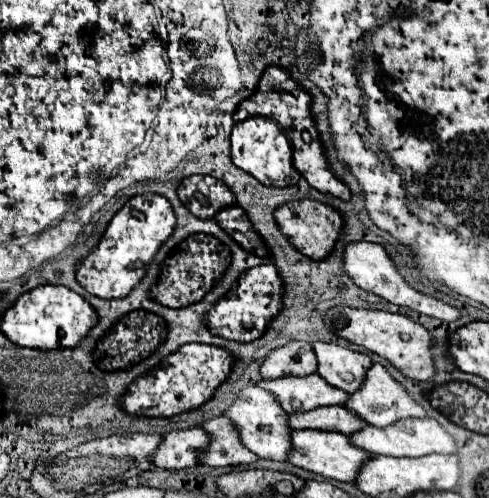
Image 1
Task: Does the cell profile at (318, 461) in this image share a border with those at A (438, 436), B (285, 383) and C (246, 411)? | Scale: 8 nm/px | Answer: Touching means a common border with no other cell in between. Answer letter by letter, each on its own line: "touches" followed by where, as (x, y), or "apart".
A: touches (360, 447)
B: apart
C: touches (291, 445)

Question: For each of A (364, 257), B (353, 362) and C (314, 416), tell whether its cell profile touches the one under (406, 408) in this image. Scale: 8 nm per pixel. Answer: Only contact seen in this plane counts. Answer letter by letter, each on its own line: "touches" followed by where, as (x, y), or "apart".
A: apart
B: touches (363, 379)
C: touches (356, 414)

